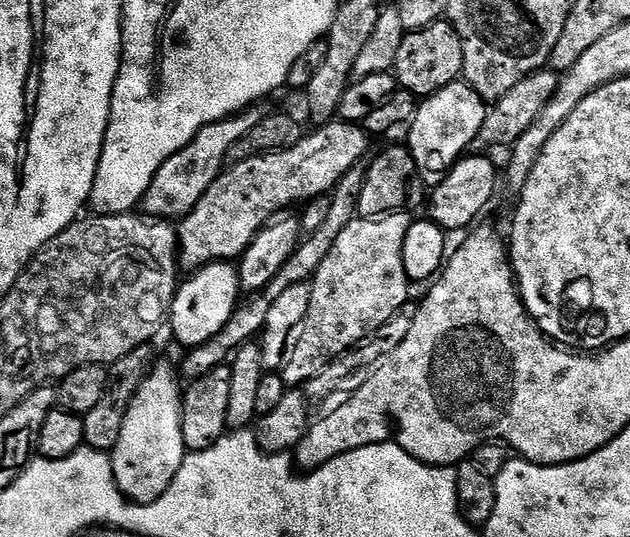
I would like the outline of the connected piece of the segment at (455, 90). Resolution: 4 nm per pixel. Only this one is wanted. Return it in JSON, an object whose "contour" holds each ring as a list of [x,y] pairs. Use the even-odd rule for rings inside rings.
{"contour":[[[464,82],[449,84],[433,96],[424,97],[408,125],[407,147],[422,173],[440,177],[473,148],[473,140],[485,121],[486,101]]]}

